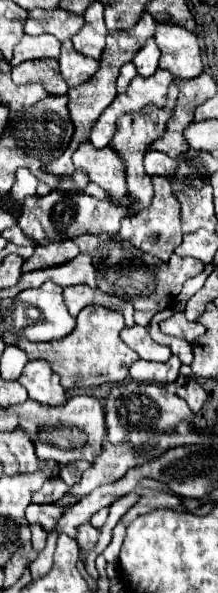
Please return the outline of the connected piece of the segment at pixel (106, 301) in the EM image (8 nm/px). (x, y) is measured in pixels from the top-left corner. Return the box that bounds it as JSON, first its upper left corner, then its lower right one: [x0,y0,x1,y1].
[63,285,135,327]

